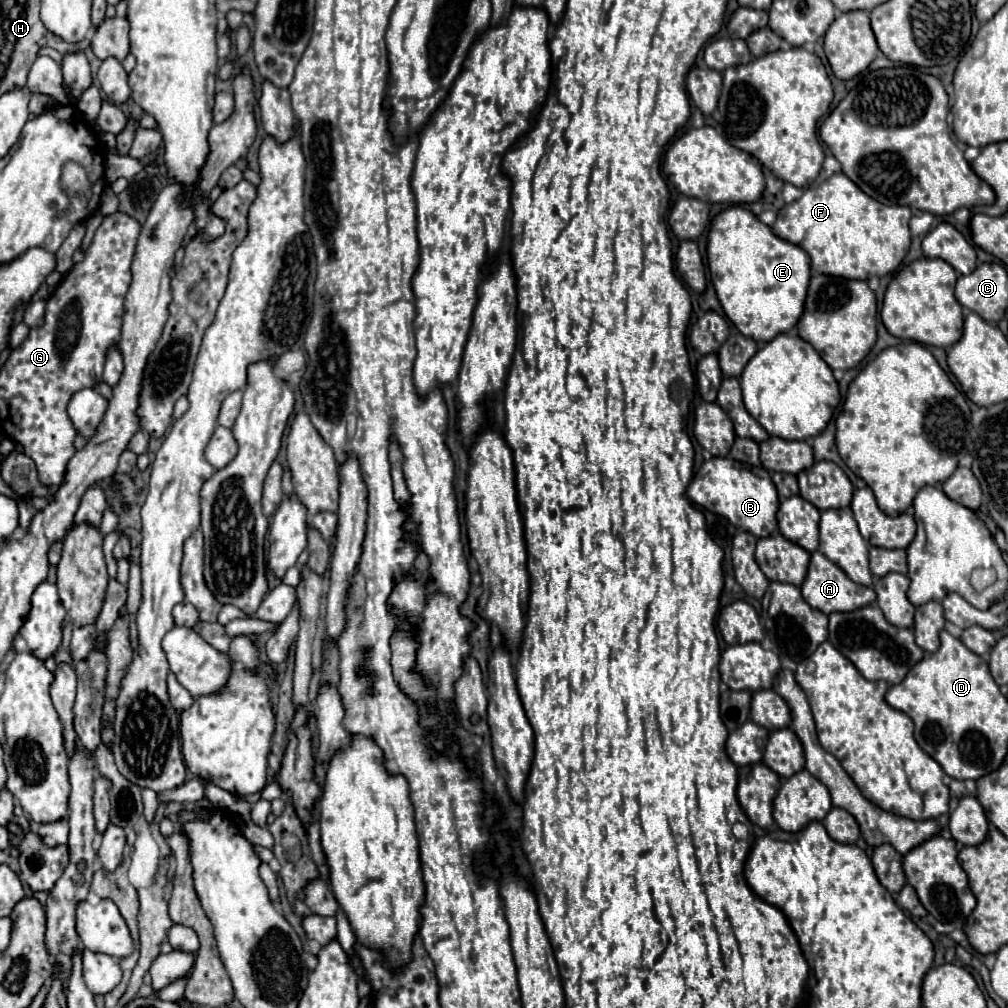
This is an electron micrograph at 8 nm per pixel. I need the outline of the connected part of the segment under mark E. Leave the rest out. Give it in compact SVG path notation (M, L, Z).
M733 205L713 219L707 235L707 261L721 307L745 337L767 343L797 325L811 279L809 255L779 239L749 209Z

